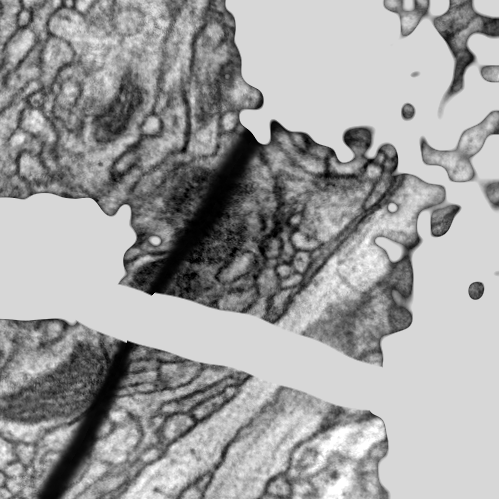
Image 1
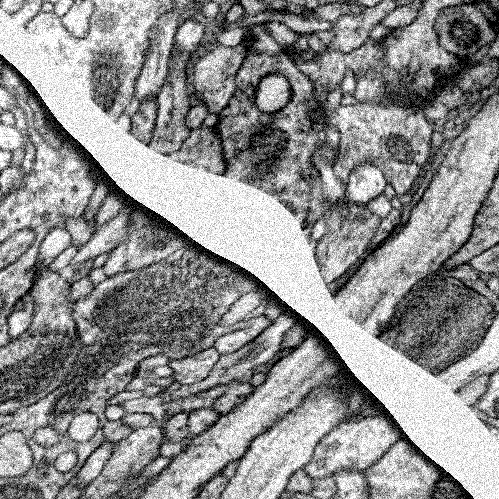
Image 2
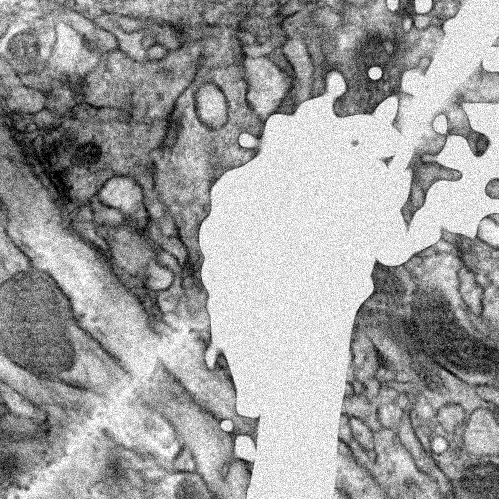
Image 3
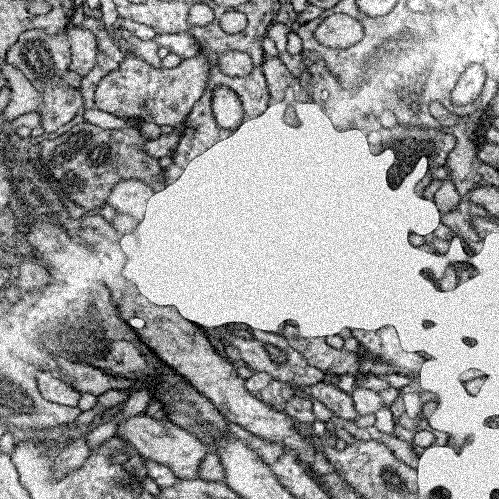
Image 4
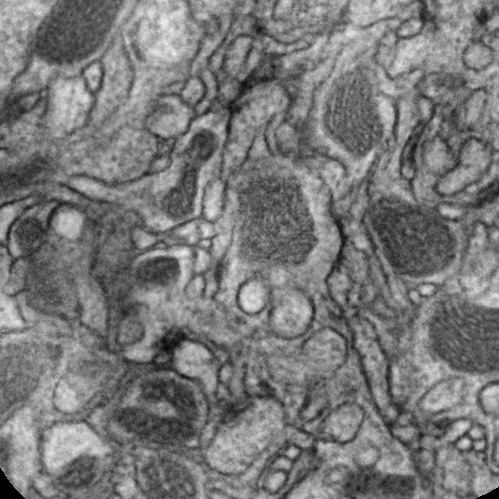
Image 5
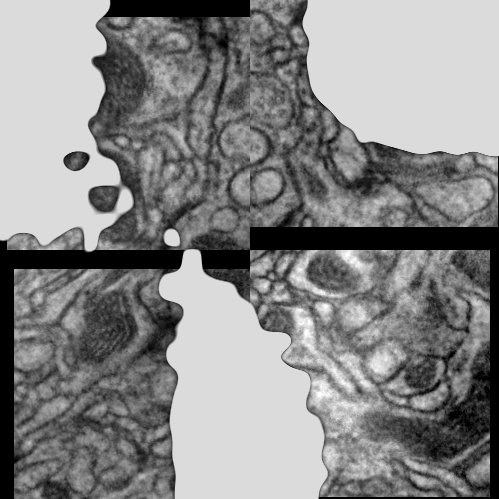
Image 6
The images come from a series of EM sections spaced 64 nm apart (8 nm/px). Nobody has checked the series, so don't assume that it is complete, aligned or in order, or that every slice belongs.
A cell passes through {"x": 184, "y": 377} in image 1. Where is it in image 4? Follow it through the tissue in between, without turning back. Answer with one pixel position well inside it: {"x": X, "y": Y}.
{"x": 311, "y": 344}

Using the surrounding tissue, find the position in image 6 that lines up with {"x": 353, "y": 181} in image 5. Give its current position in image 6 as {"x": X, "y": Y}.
{"x": 137, "y": 274}

